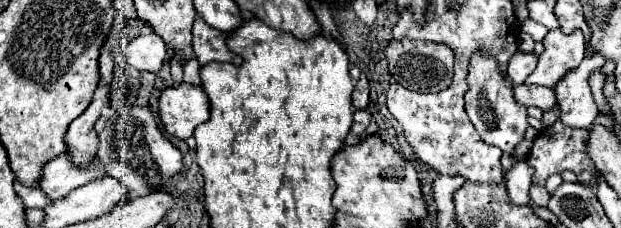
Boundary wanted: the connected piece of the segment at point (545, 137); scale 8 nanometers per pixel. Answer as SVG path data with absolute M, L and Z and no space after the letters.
M561 121L553 123L545 131L541 131L531 145L531 151L527 155L527 163L535 169L533 183L535 185L545 185L545 181L553 173L563 173L563 171L573 171L579 179L579 183L591 183L595 177L595 167L591 165L591 159L585 153L585 141L587 141L587 129L575 129L567 127Z

